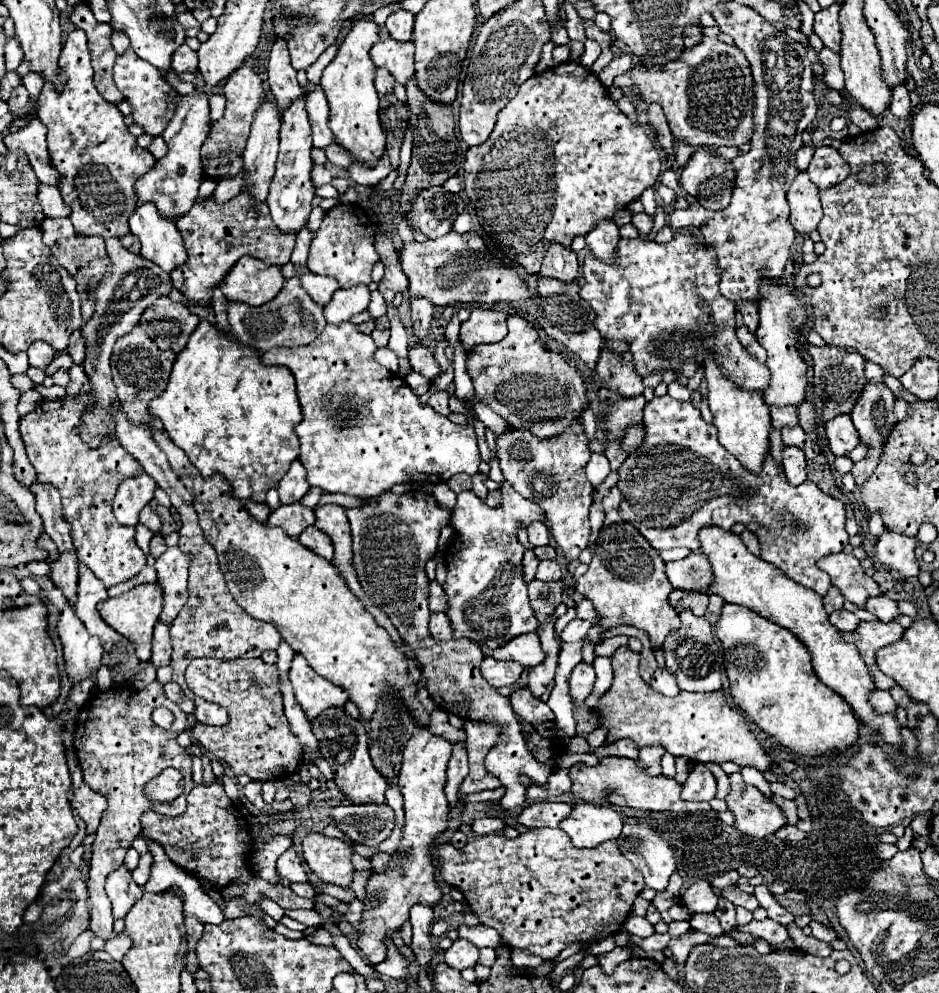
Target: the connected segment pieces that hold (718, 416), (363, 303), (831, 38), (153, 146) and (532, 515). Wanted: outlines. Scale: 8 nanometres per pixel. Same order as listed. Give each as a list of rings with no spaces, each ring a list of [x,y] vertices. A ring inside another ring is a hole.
[[[708,352],[704,360],[704,376],[708,380],[708,402],[710,412],[714,416],[714,424],[718,428],[718,442],[740,460],[744,468],[758,474],[762,468],[762,460],[770,448],[768,432],[770,432],[770,410],[764,404],[762,392],[748,392],[738,384],[732,384],[716,364],[716,352]]]
[[[356,286],[350,290],[336,290],[332,300],[324,306],[324,318],[328,324],[340,324],[366,310],[370,302],[368,286]]]
[[[832,4],[832,8],[822,8],[816,12],[814,18],[814,32],[820,36],[824,46],[828,46],[834,52],[840,52],[840,24],[838,24],[838,10],[840,4]]]
[[[154,136],[152,138],[152,142],[150,142],[150,146],[148,146],[148,150],[152,152],[152,156],[156,158],[156,160],[160,160],[164,154],[166,154],[166,142],[164,142],[164,138],[162,136]]]
[[[508,482],[500,484],[502,502],[490,508],[472,490],[460,492],[456,508],[452,512],[452,528],[456,530],[454,546],[446,556],[448,578],[444,592],[448,596],[448,618],[454,626],[454,638],[470,638],[476,644],[488,644],[498,648],[508,640],[534,632],[538,628],[536,614],[530,606],[522,556],[524,546],[518,542],[518,530],[526,528],[534,520],[546,520],[544,510],[532,500],[520,496]]]

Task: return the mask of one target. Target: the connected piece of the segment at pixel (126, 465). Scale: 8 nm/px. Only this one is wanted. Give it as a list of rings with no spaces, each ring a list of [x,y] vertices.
[[[80,394],[74,398],[66,396],[64,400],[54,400],[54,402],[42,400],[36,410],[32,410],[20,418],[20,434],[26,444],[26,454],[38,472],[38,480],[54,484],[62,494],[64,518],[72,526],[72,540],[74,540],[74,550],[76,550],[78,560],[82,564],[86,564],[106,588],[110,588],[114,584],[130,580],[146,566],[146,556],[134,540],[136,528],[122,526],[112,512],[112,500],[114,500],[114,494],[116,494],[120,482],[142,474],[142,468],[134,456],[128,456],[128,452],[124,452],[124,448],[120,448],[120,442],[114,436],[104,436],[102,446],[98,446],[98,448],[88,448],[88,444],[84,444],[84,440],[80,440],[80,434],[74,432],[74,428],[80,428],[82,412],[88,410],[90,406],[92,406],[92,394]]]

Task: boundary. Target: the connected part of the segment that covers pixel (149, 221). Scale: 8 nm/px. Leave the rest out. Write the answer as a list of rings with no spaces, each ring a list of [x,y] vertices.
[[[144,202],[130,216],[130,230],[142,242],[140,256],[172,272],[186,260],[186,248],[174,222],[160,216],[156,204]]]

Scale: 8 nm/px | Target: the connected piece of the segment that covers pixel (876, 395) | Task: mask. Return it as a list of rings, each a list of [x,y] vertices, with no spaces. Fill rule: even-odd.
[[[868,382],[868,384],[864,386],[864,392],[860,394],[860,400],[856,400],[854,410],[850,412],[850,418],[852,418],[854,426],[856,426],[856,430],[858,430],[860,438],[862,438],[862,442],[870,446],[868,456],[866,456],[864,460],[856,462],[854,468],[852,468],[852,474],[854,474],[858,486],[862,486],[862,484],[872,476],[874,468],[876,468],[878,462],[880,462],[880,454],[882,454],[882,446],[884,446],[884,442],[886,442],[886,436],[890,434],[892,426],[898,422],[896,416],[892,414],[892,406],[894,406],[894,394],[890,392],[890,388],[888,388],[886,384]]]

